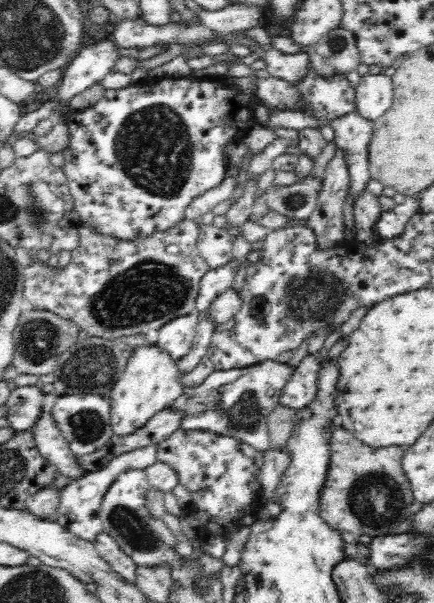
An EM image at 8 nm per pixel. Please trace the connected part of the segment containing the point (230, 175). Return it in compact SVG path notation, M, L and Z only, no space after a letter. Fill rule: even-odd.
M229 165L225 179L217 185L217 187L213 187L213 189L203 193L203 195L195 197L195 199L192 199L191 203L185 207L184 219L199 221L199 219L203 217L205 213L209 213L215 205L230 199L237 184L237 177L237 167Z

